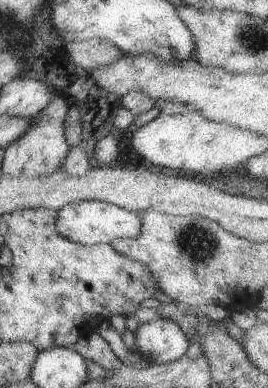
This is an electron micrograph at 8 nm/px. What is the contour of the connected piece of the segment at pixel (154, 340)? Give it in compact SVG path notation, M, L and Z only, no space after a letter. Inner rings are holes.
M159 317L140 324L134 336L136 350L153 364L180 359L191 344L175 321Z

